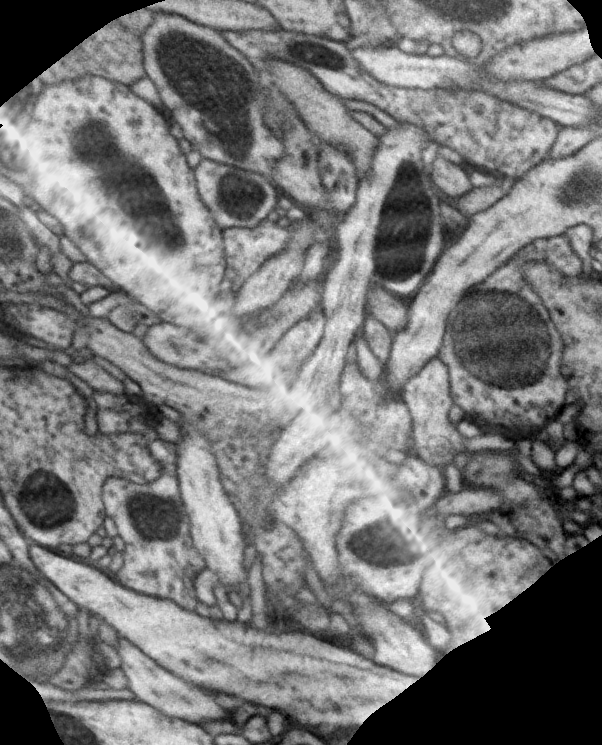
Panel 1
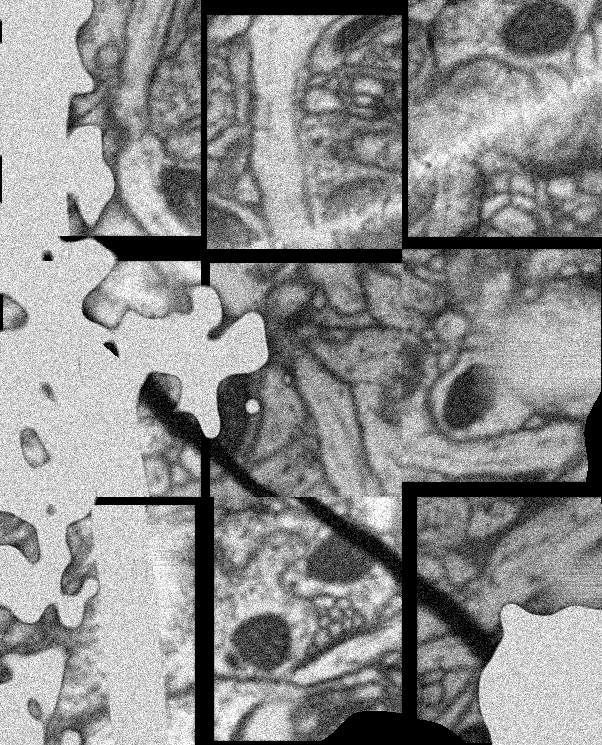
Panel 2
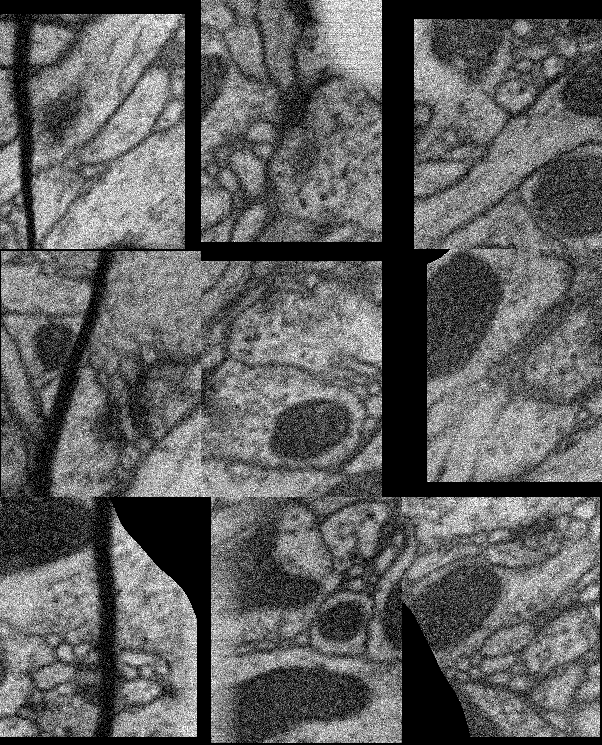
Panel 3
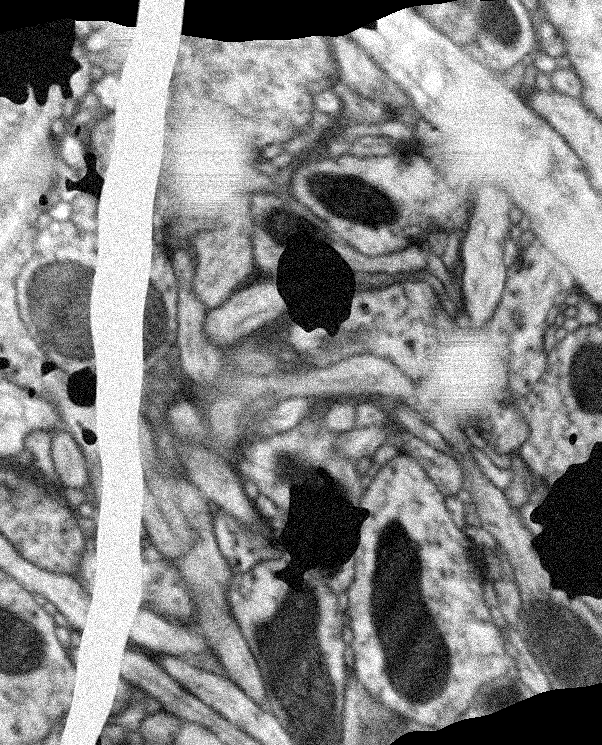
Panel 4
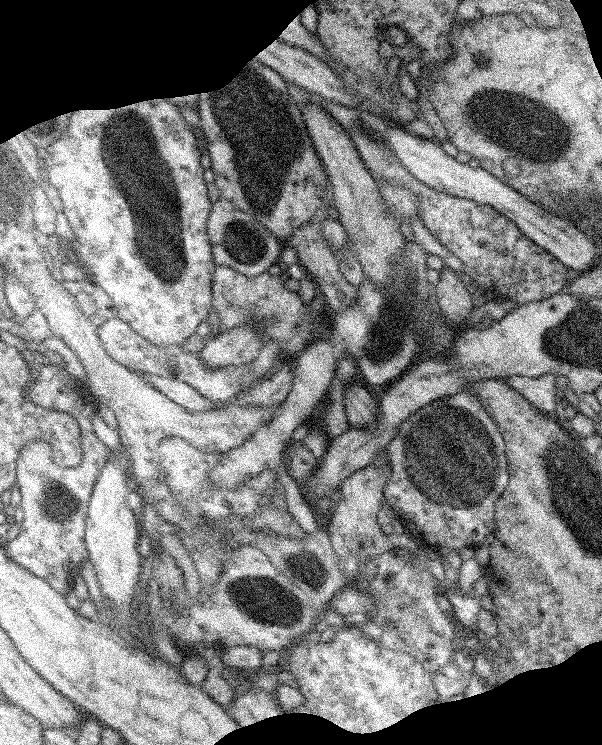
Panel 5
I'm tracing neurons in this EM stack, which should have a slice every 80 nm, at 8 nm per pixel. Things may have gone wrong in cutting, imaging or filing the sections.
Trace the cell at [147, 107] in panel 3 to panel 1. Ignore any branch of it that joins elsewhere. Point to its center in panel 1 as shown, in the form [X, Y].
[154, 686]

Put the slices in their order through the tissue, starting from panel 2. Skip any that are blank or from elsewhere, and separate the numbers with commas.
2, 1, 5, 4, 3

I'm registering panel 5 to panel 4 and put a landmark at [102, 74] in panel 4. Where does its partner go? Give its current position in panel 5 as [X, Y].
[453, 692]

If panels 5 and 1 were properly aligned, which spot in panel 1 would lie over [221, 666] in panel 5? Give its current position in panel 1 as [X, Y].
[357, 620]

